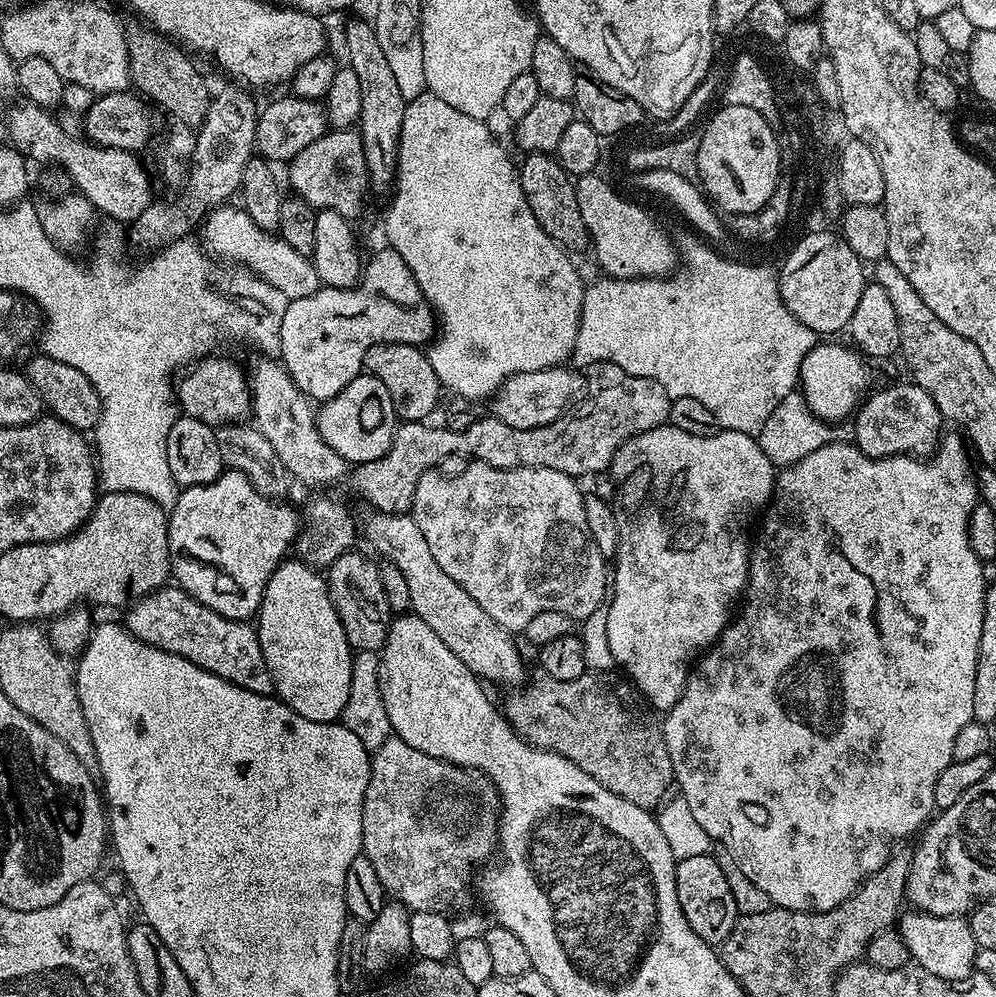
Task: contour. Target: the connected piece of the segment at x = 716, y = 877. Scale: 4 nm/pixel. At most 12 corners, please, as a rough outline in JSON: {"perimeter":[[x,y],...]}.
{"perimeter":[[711,854],[677,860],[690,930],[723,944],[738,913]]}

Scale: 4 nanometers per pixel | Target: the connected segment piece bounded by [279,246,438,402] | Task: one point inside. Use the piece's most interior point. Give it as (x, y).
(327, 333)

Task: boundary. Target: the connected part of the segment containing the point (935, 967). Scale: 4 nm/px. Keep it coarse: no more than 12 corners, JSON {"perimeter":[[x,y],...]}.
{"perimeter":[[908,910],[898,931],[909,957],[964,980],[978,949],[964,916]]}

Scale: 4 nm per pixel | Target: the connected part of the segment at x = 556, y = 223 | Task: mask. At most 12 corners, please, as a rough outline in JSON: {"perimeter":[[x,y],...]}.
{"perimeter":[[529,152],[520,185],[538,226],[565,252],[590,241],[573,177]]}

